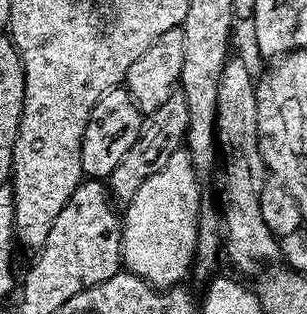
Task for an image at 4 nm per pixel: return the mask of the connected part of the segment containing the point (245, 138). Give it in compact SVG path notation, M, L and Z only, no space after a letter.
M227 59L222 76L218 79L216 102L216 139L220 149L220 168L226 171L222 176L222 208L220 207L225 240L224 256L240 271L255 271L254 273L277 261L280 256L279 237L274 236L272 230L268 230L260 211L260 190L268 183L268 173L258 145L257 109L255 77L250 77L244 61Z

